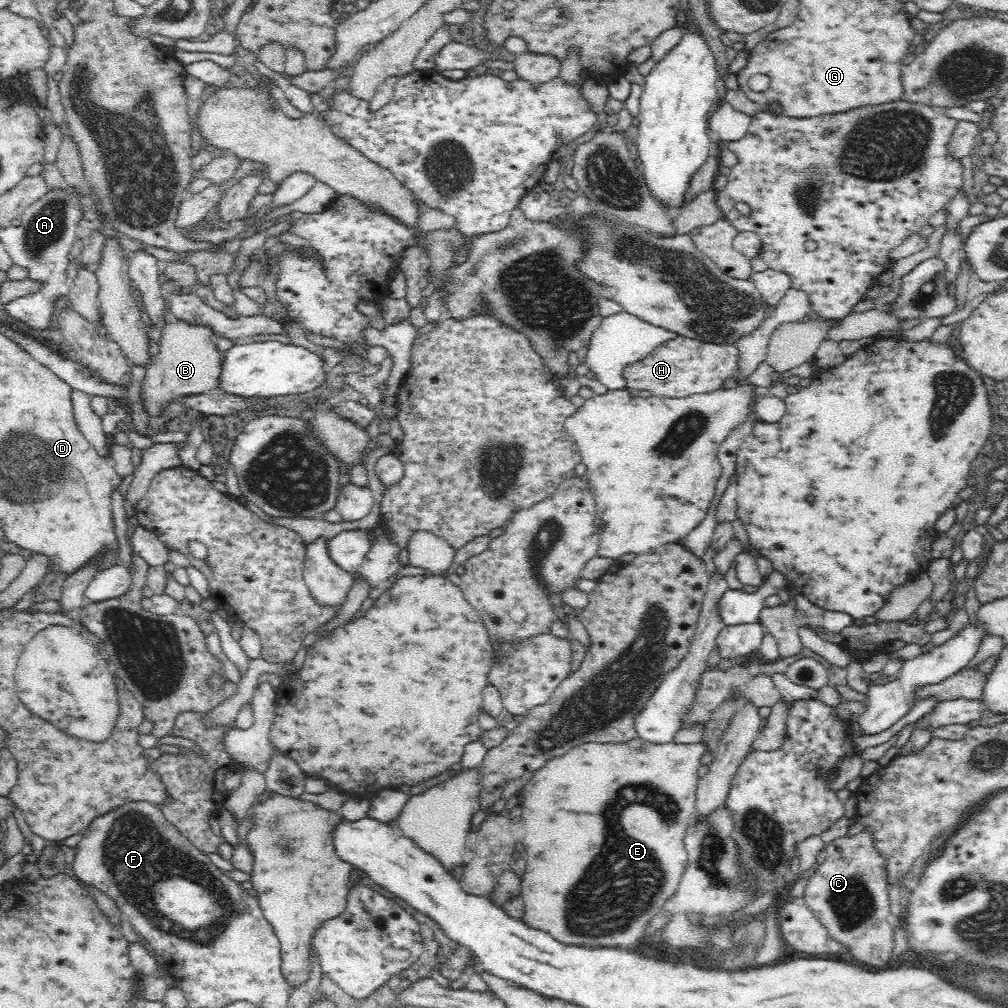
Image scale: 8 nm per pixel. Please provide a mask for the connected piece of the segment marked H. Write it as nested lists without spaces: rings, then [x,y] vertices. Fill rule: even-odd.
[[[673,333],[672,337],[656,345],[647,355],[626,363],[621,377],[626,391],[648,390],[657,397],[683,397],[692,393],[716,390],[738,370],[737,344],[712,343]]]

